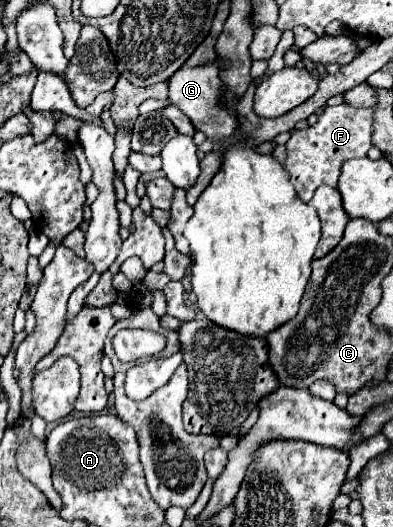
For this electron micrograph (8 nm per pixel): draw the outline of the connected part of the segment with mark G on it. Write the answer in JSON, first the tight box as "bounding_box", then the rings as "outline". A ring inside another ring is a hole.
{"bounding_box":[169,64,237,140],"outline":[[[213,64],[183,66],[169,80],[169,100],[171,100],[171,104],[175,104],[191,120],[195,130],[201,130],[209,140],[219,140],[223,136],[231,136],[235,126],[237,126],[235,116],[219,106],[219,88],[221,88],[219,68],[213,66]]]}

